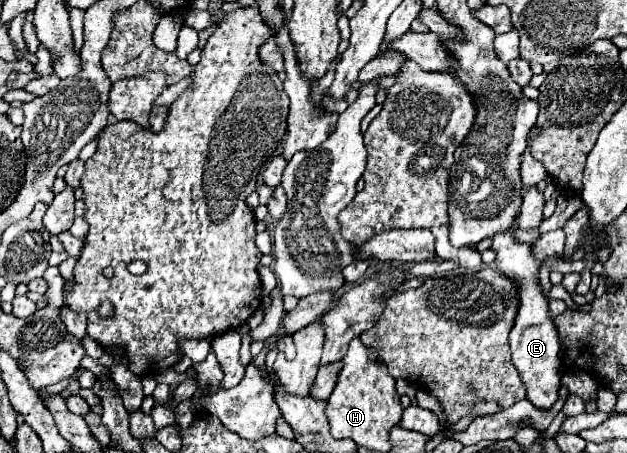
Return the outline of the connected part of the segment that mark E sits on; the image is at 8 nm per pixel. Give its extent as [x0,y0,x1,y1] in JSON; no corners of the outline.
[493,231,561,411]

